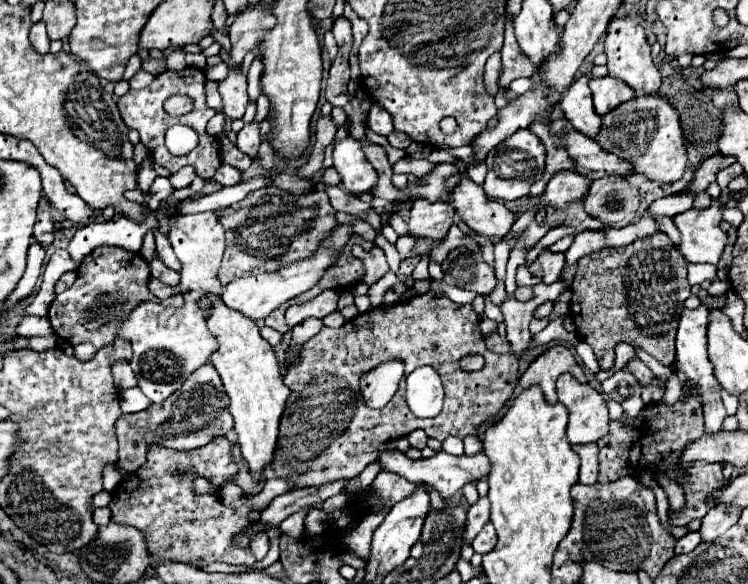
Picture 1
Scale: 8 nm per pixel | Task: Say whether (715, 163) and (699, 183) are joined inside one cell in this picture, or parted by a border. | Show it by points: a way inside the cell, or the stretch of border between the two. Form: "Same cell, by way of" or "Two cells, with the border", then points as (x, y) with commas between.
Same cell, by way of (706, 173)

